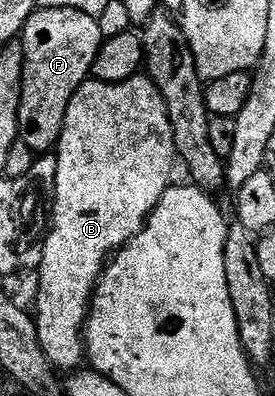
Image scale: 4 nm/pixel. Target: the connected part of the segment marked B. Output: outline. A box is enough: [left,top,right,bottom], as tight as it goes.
[36,75,176,371]

